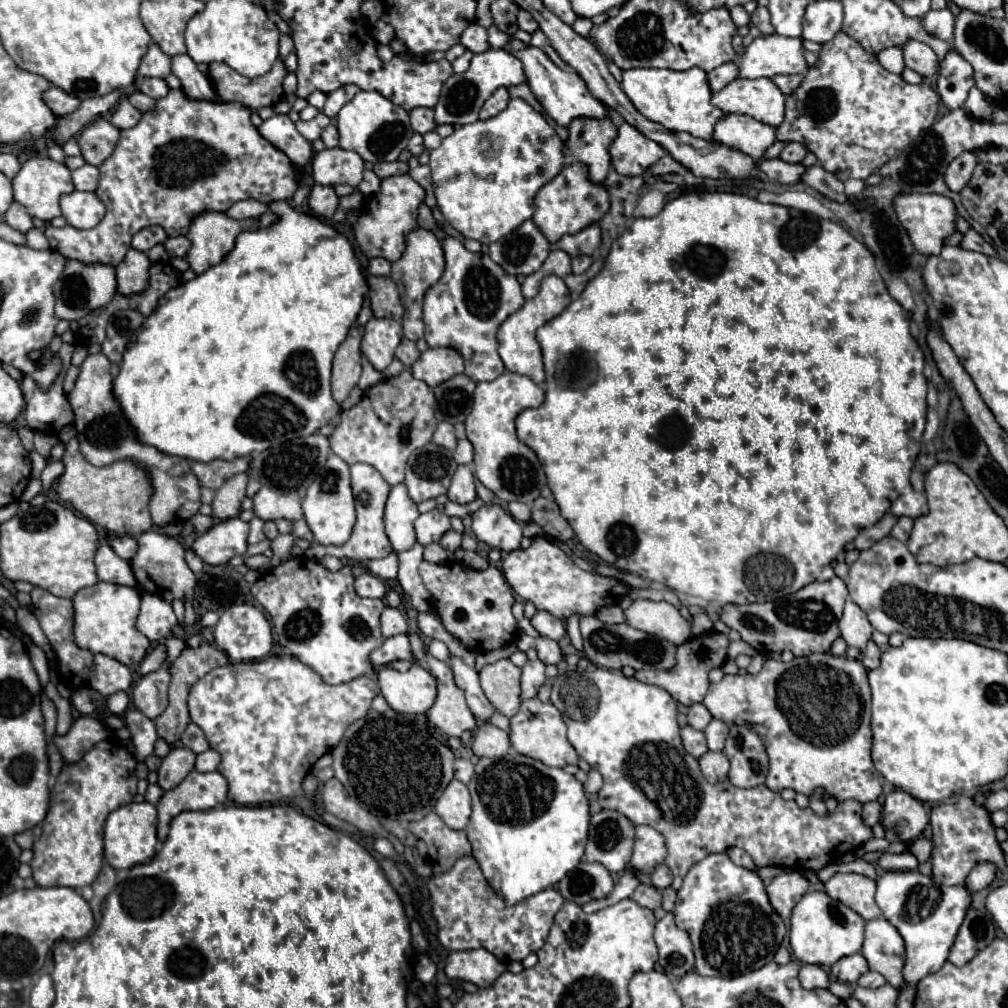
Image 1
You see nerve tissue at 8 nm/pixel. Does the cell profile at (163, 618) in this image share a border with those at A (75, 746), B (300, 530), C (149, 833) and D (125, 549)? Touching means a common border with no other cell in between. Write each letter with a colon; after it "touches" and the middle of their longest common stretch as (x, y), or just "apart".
A: apart
B: apart
C: apart
D: apart

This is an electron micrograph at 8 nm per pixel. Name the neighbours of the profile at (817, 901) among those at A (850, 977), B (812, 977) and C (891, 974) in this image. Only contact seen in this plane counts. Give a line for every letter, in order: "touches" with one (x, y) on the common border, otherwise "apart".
A: touches (843, 957)
B: touches (815, 965)
C: touches (864, 936)

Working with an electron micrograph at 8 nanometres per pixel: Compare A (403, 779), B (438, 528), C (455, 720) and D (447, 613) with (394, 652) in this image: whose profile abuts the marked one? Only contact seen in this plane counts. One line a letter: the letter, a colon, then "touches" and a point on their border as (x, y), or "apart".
A: apart
B: apart
C: touches (412, 651)
D: apart

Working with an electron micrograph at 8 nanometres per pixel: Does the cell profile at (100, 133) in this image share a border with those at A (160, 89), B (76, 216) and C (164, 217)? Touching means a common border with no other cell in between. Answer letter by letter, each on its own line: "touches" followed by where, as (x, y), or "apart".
A: apart
B: apart
C: touches (113, 150)

